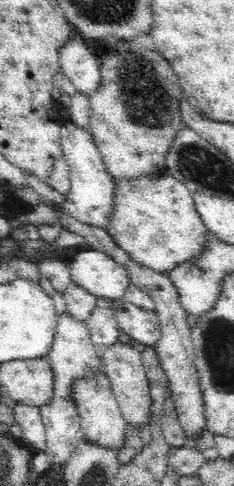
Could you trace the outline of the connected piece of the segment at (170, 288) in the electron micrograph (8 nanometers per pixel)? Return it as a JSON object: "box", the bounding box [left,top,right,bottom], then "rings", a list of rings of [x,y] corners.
{"box":[59,215,207,441],"rings":[[[59,215],[59,219],[62,227],[83,236],[85,239],[84,243],[91,246],[91,250],[103,252],[103,254],[111,258],[117,266],[121,267],[121,270],[125,270],[125,276],[129,278],[131,284],[136,285],[140,290],[143,290],[154,299],[156,303],[154,313],[160,321],[161,335],[154,346],[155,351],[158,353],[161,365],[166,371],[170,393],[175,401],[174,406],[177,410],[184,435],[188,439],[193,439],[193,441],[201,439],[203,431],[207,429],[204,399],[200,390],[198,371],[194,366],[195,354],[193,344],[191,343],[191,327],[187,323],[187,314],[185,314],[185,310],[180,304],[180,297],[175,284],[169,276],[156,274],[133,261],[130,255],[117,245],[115,239],[113,239],[113,236],[107,230],[84,226],[79,222],[71,221],[71,218],[62,217],[62,215]]]}

